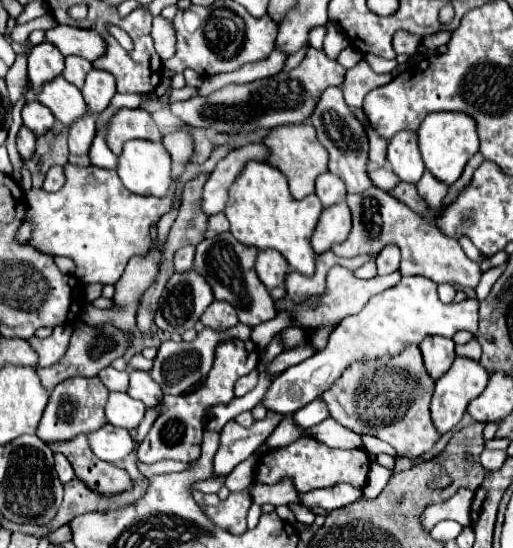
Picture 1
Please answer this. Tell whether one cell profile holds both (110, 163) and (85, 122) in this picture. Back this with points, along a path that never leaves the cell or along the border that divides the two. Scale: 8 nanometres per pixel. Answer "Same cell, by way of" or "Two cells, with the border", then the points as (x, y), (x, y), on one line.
Two cells, with the border (89, 154), (97, 131)

